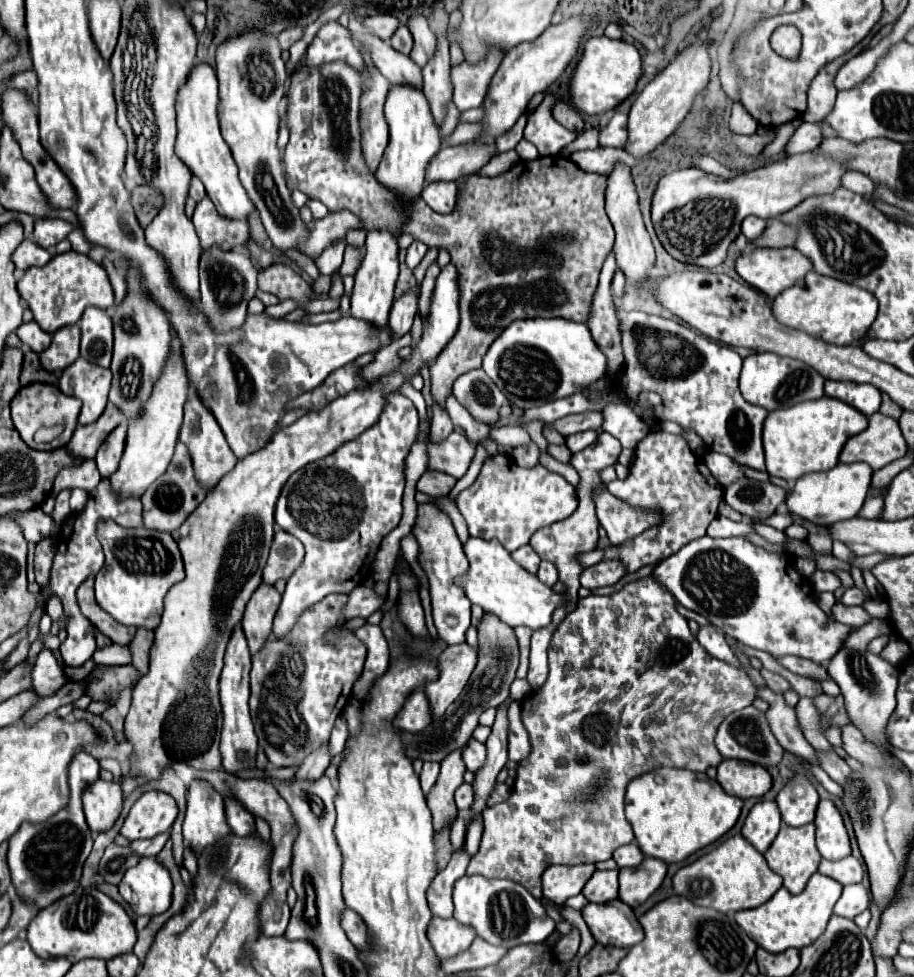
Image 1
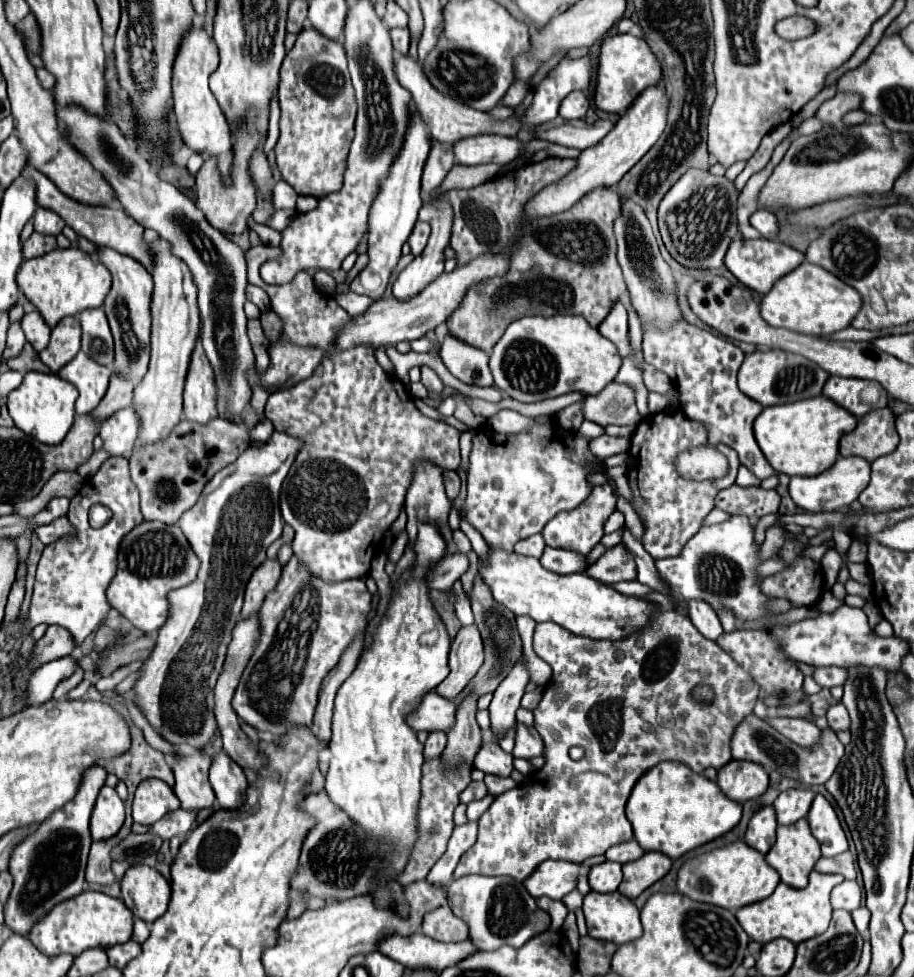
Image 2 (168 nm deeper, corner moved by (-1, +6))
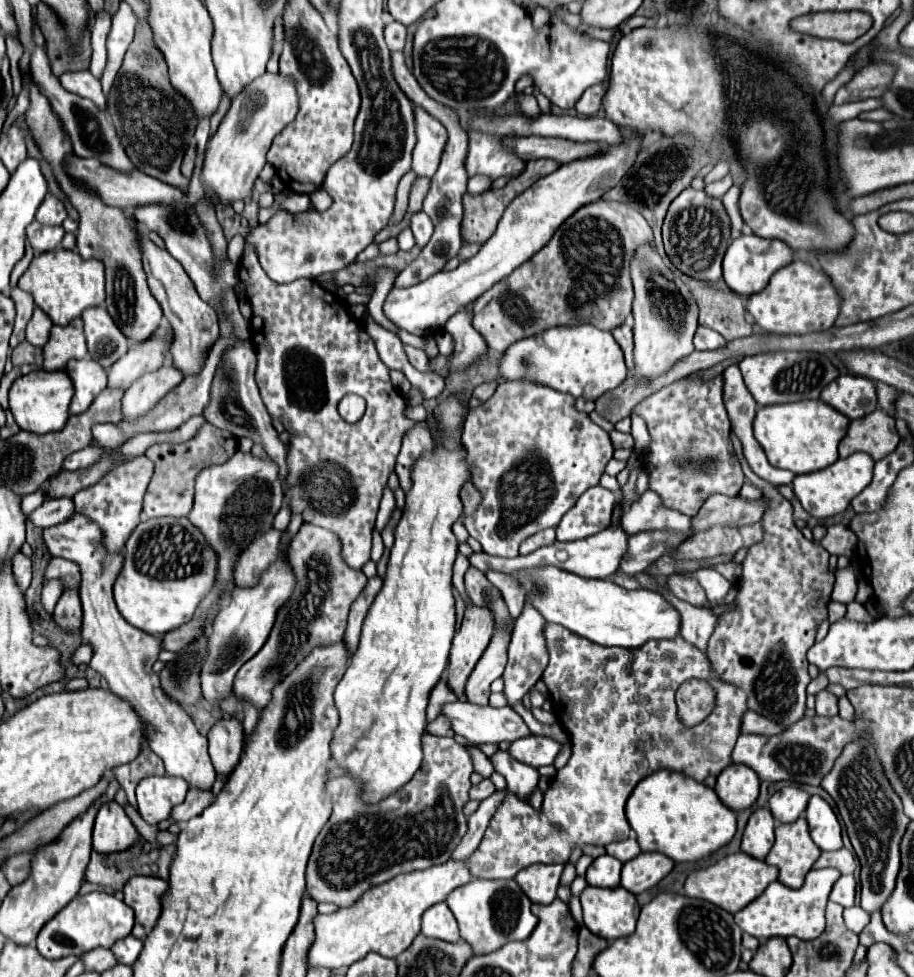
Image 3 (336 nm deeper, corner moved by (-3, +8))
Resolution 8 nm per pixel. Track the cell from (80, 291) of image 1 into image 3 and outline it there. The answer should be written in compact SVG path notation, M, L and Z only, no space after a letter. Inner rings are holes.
M55 248L47 254L35 254L25 274L19 278L19 288L29 292L35 304L53 320L65 326L69 320L81 316L85 308L105 302L105 270L99 260L83 260L77 252Z

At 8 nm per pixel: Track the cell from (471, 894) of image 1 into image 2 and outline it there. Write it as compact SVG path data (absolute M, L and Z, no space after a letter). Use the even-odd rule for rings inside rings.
M463 876L449 884L447 892L449 908L469 928L469 940L477 944L477 950L495 950L503 944L521 948L527 940L545 932L551 924L547 912L543 912L525 886L509 876Z

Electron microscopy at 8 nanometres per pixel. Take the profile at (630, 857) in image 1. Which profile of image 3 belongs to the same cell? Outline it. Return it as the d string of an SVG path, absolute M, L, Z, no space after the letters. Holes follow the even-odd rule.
M627 838L621 842L613 842L607 846L607 854L615 856L619 862L629 862L631 858L635 858L641 852L639 844L635 838Z

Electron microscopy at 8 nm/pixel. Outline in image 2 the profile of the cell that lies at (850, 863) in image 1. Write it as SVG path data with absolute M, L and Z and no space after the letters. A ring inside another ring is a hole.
M843 852L833 858L819 858L815 864L815 870L825 872L825 874L841 874L841 876L845 876L845 880L855 880L855 876L857 876L855 860L853 860L851 852Z

